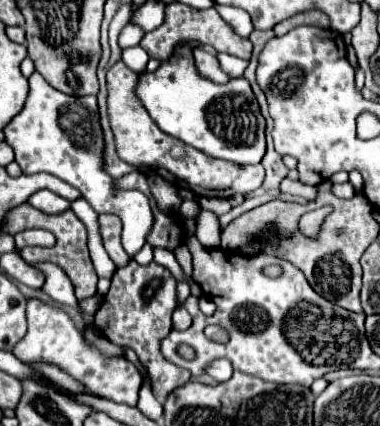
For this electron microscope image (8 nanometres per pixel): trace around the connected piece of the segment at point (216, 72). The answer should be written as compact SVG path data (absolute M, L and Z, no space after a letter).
M195 47L193 55L195 55L195 65L197 65L201 75L209 77L211 81L219 81L219 83L227 83L229 81L229 75L219 67L219 61L217 61L215 55L207 53L201 47Z

